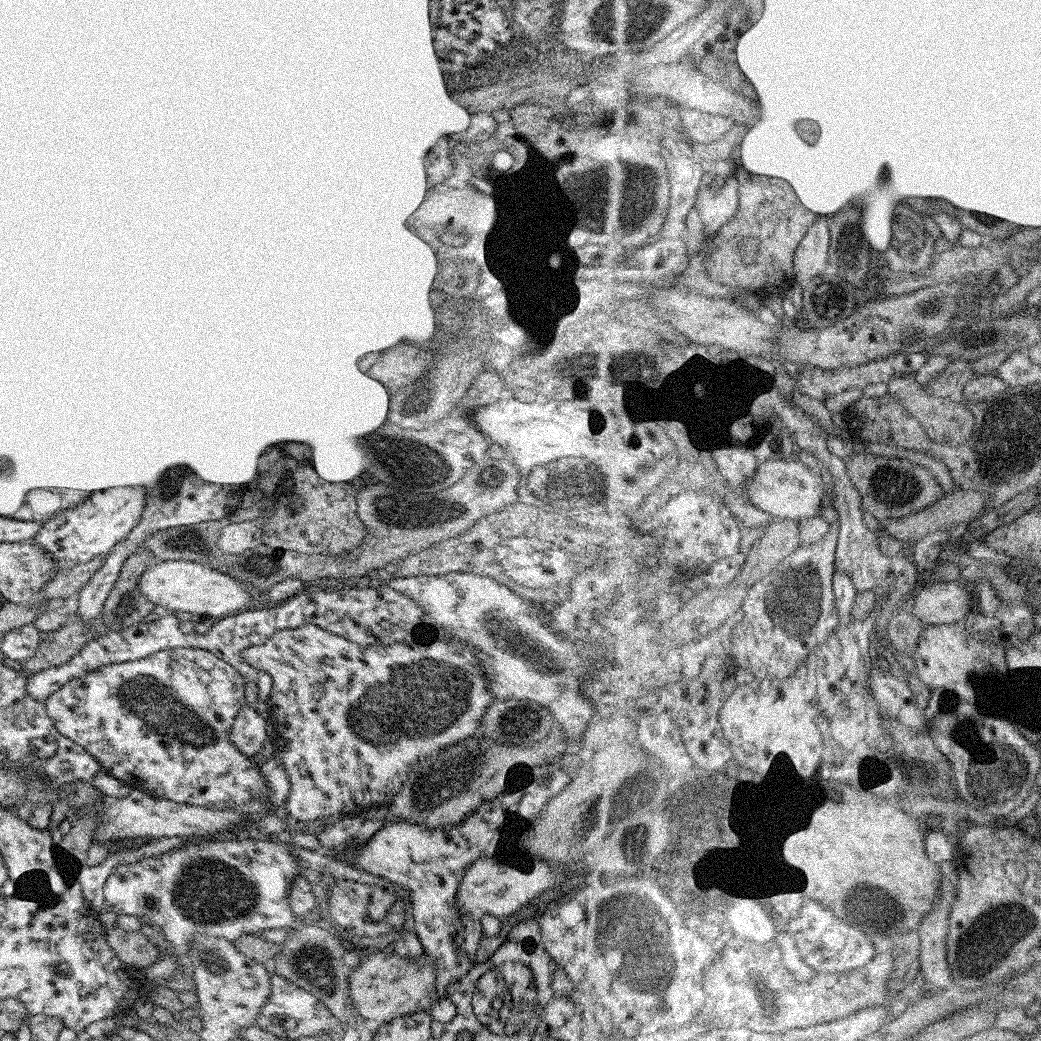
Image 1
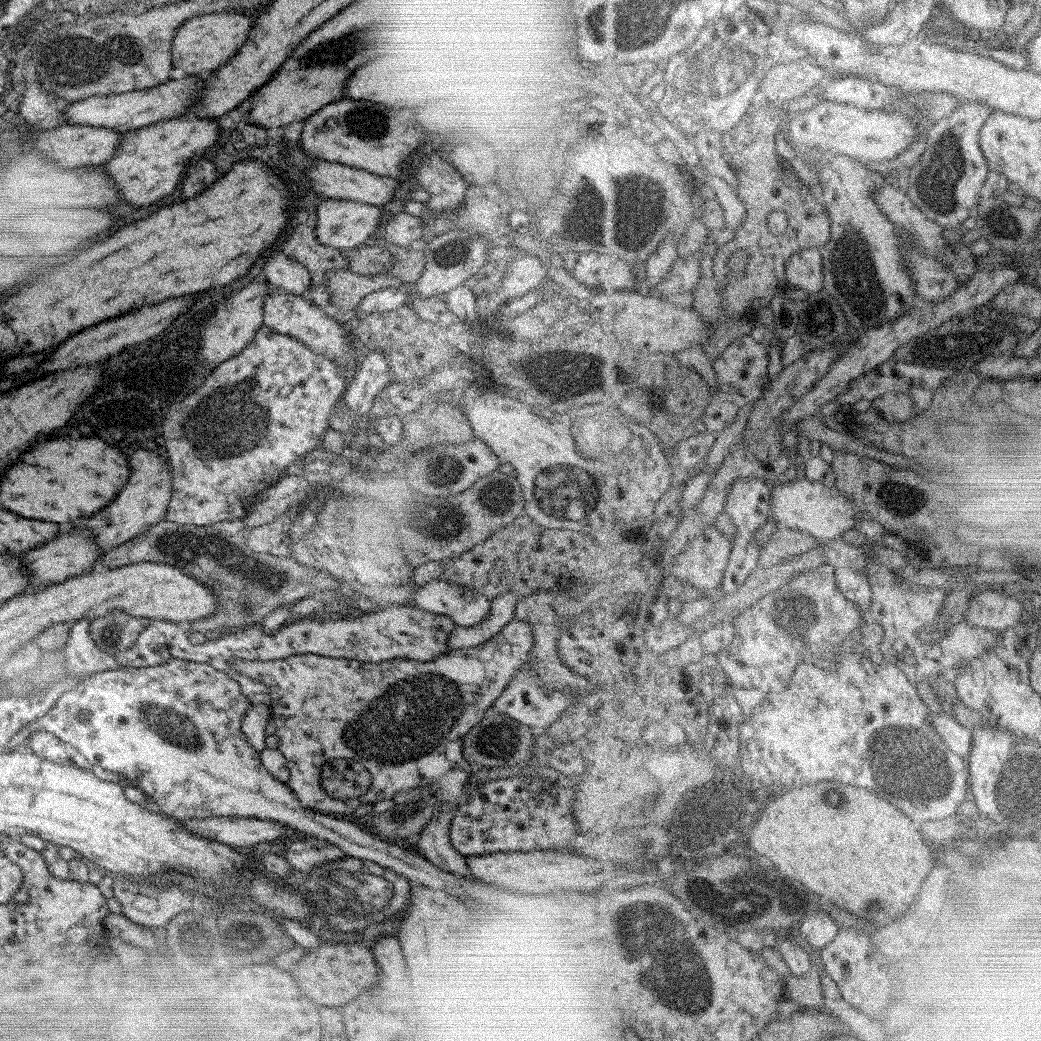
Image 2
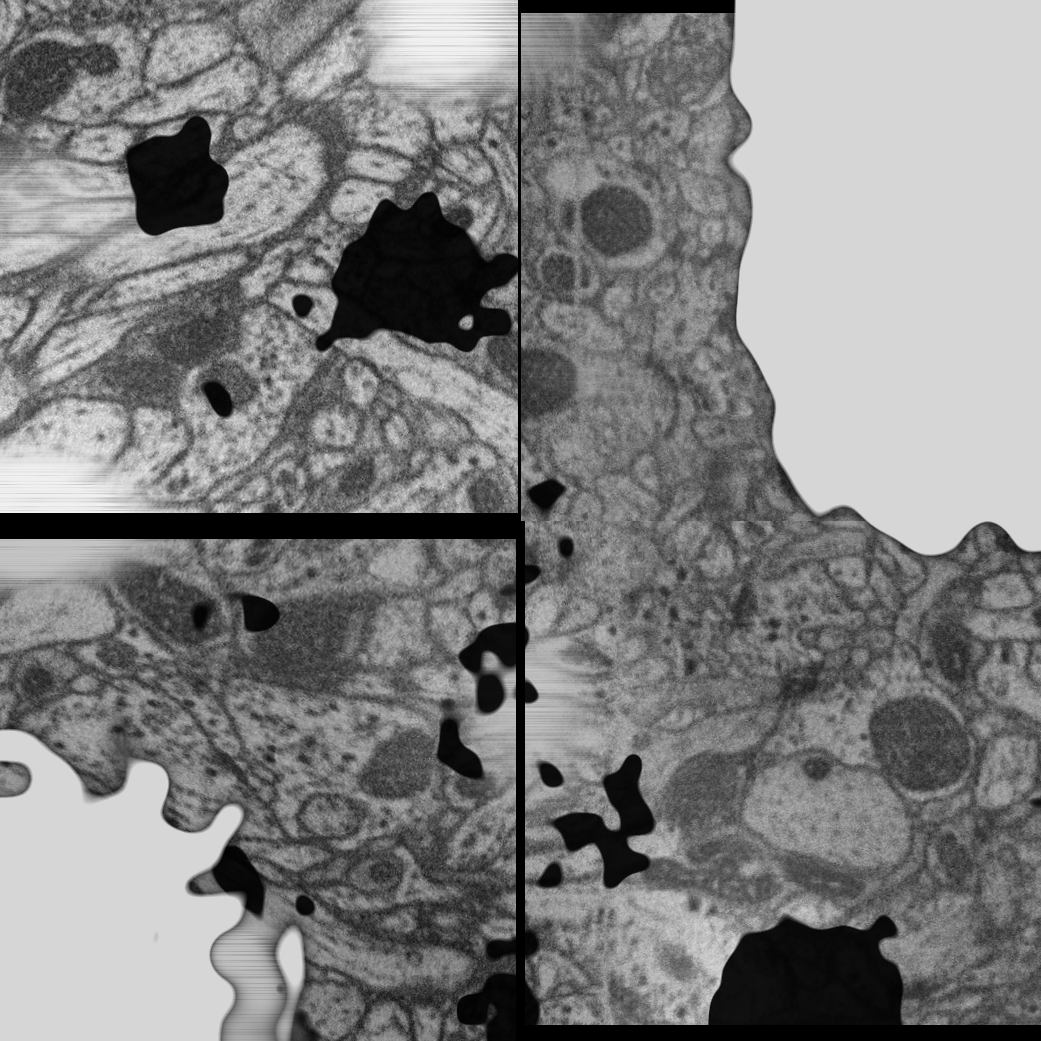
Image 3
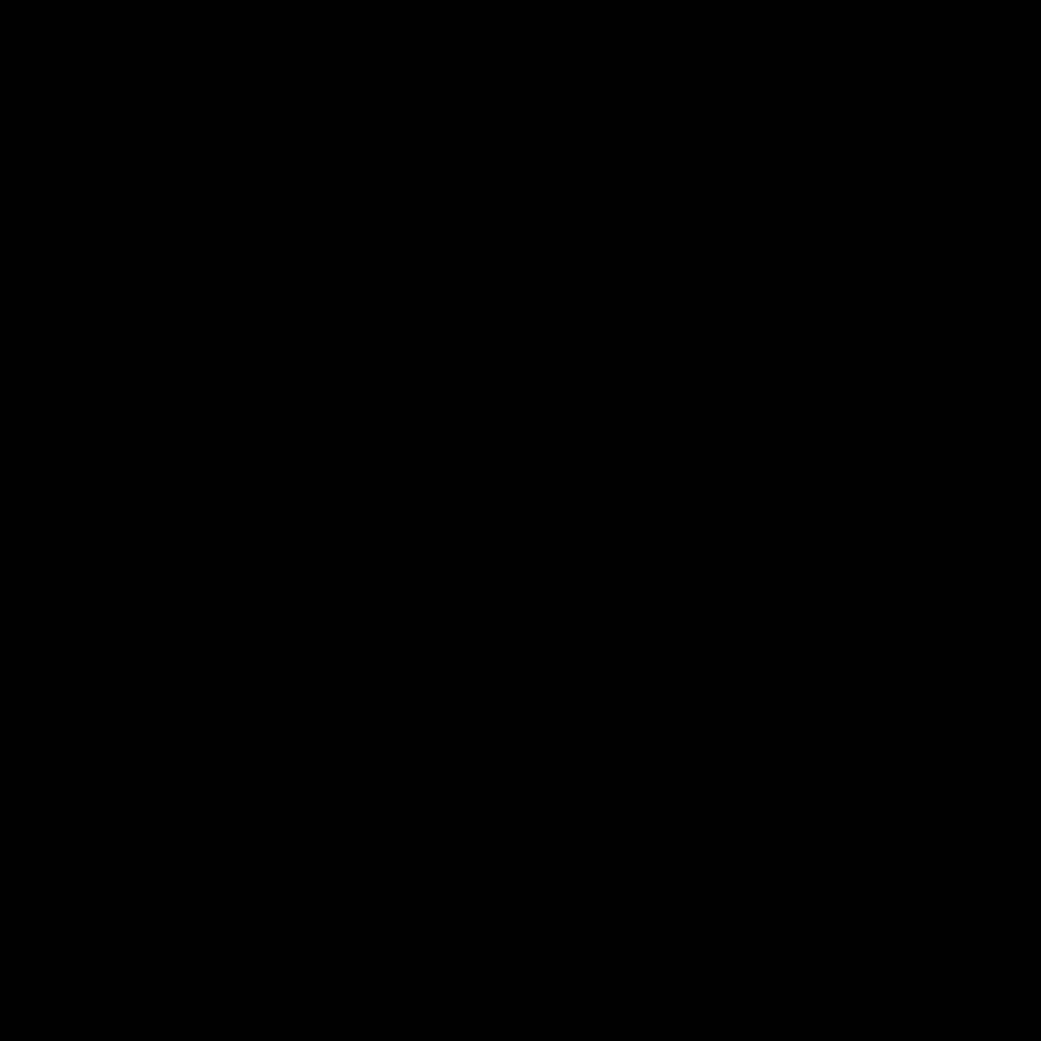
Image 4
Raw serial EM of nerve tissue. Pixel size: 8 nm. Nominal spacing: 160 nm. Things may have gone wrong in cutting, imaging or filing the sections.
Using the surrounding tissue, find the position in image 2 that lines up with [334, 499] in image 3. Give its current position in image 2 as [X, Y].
[345, 514]

